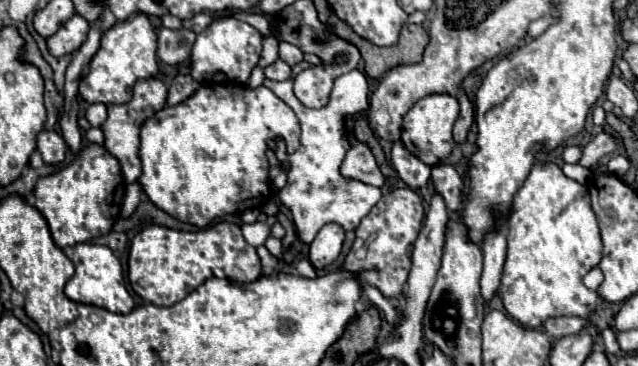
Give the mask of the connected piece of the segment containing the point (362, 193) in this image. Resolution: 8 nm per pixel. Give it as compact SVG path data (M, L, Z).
M350 71L334 81L334 91L330 95L330 103L322 109L308 109L304 107L294 91L292 79L286 81L270 81L264 79L264 87L268 87L276 97L280 97L300 119L302 135L300 135L300 149L294 155L288 155L286 145L282 139L276 139L275 154L280 162L288 161L288 183L280 189L278 197L286 209L290 209L292 219L296 223L298 235L304 243L312 243L318 231L328 223L338 223L346 231L354 231L362 217L370 213L370 209L382 197L378 187L360 183L356 179L348 179L340 173L340 165L344 155L350 147L344 135L344 121L348 115L356 115L368 111L368 81L362 71Z

